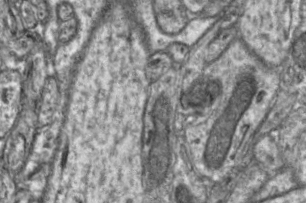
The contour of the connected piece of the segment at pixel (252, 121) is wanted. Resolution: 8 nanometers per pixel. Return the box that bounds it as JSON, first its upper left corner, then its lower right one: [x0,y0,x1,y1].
[183,37,281,184]

